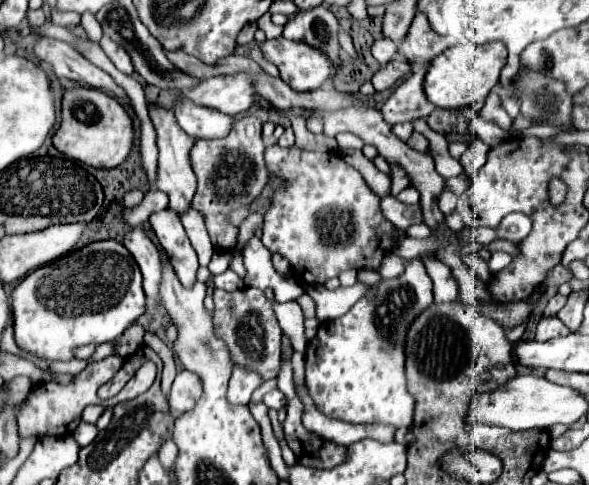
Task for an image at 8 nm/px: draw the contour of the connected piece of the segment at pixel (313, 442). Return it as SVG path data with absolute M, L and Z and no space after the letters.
M298 398L290 400L290 412L284 422L286 442L296 454L296 462L312 468L334 468L346 462L346 446L336 444L332 440L322 440L314 432L308 432L302 422L302 404Z

